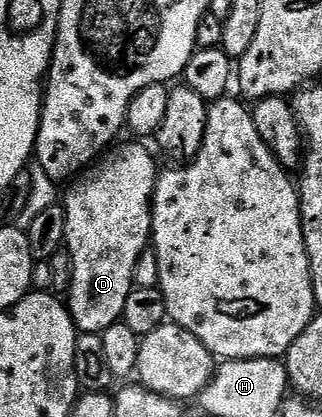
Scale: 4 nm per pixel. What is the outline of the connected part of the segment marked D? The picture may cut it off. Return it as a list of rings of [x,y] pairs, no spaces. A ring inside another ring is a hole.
[[[119,144],[111,148],[64,193],[65,248],[70,251],[71,268],[68,308],[74,328],[79,333],[102,334],[108,327],[121,322],[124,303],[134,288],[136,263],[152,241],[152,206],[160,165],[154,162],[153,155],[142,146],[145,144],[134,144],[138,145]]]

